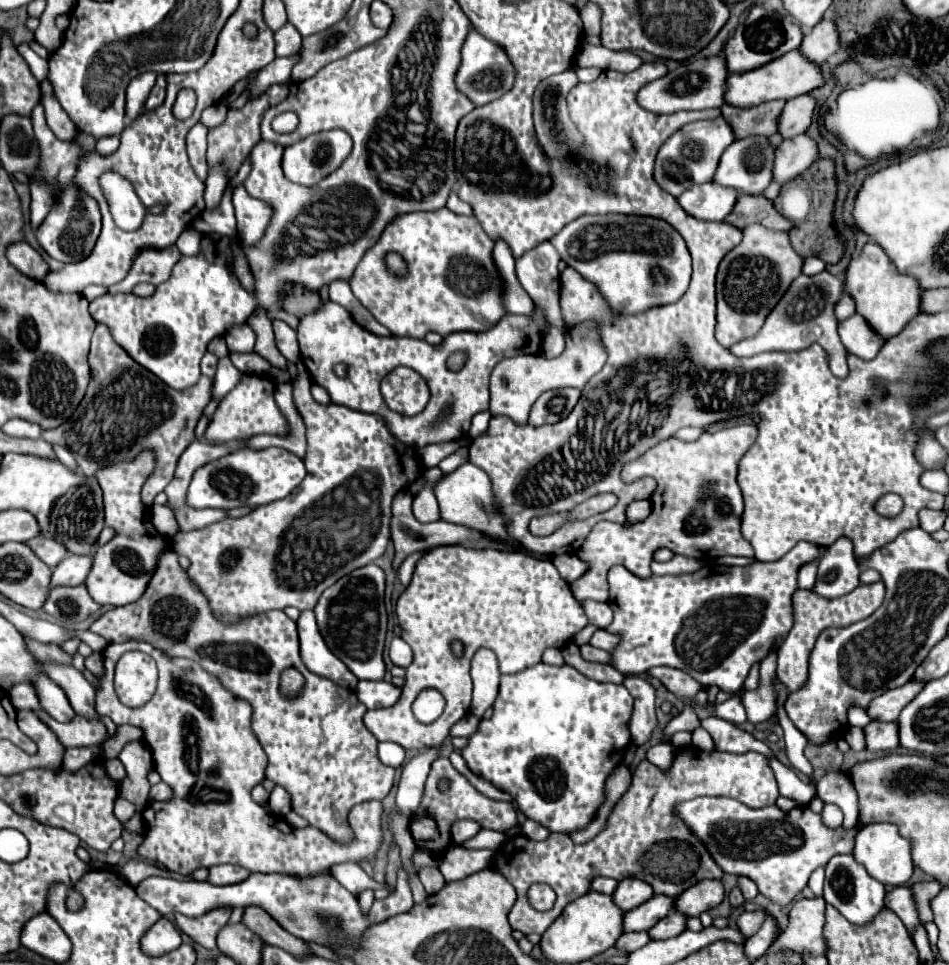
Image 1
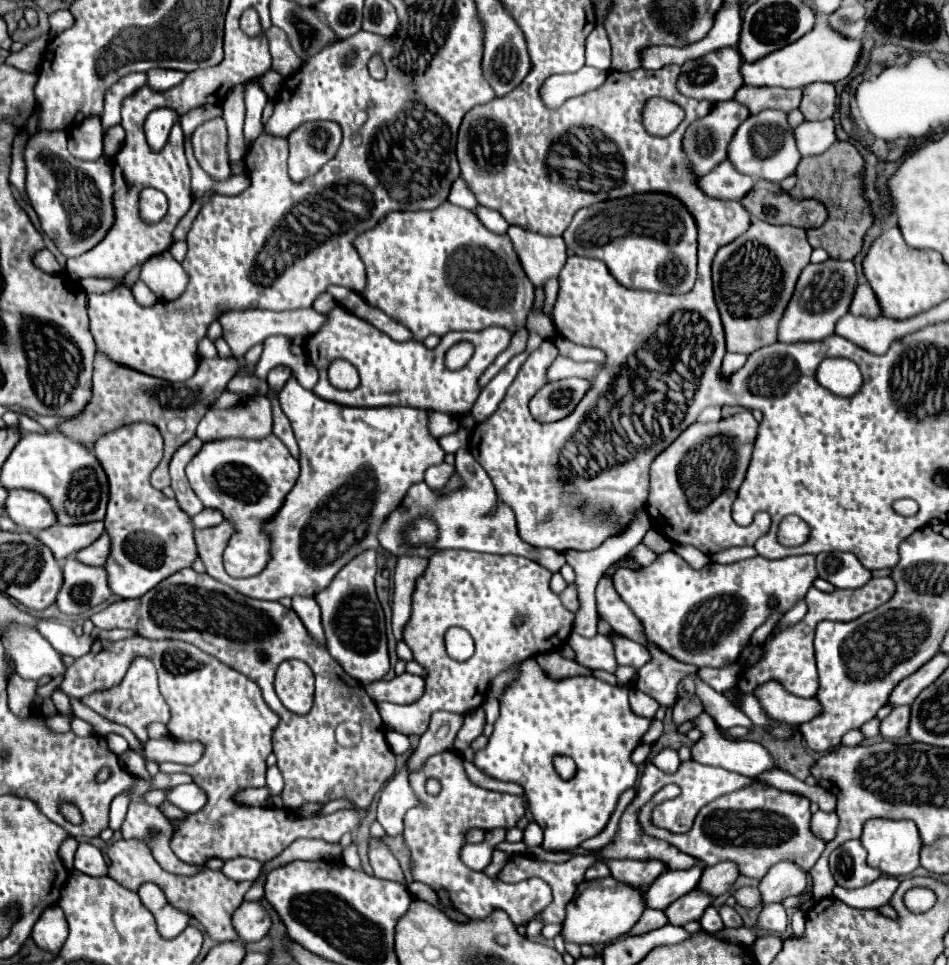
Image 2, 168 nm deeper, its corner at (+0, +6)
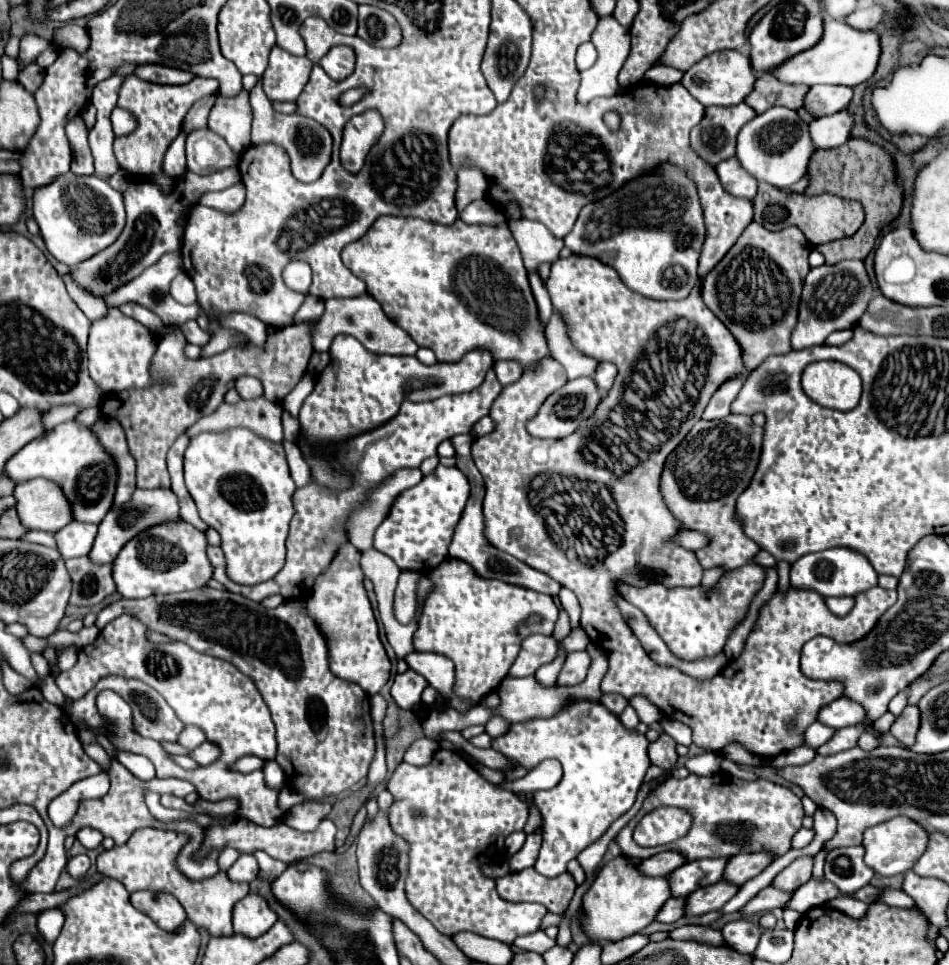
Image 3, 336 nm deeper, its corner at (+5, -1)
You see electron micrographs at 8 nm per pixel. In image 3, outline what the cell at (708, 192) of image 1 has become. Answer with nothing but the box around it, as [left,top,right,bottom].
[715,157,759,199]

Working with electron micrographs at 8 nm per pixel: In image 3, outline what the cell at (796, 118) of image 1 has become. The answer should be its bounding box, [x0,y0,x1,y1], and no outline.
[805,85,853,115]

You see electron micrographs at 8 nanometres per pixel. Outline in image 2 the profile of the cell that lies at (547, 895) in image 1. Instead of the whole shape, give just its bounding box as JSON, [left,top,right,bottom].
[404,752,552,926]

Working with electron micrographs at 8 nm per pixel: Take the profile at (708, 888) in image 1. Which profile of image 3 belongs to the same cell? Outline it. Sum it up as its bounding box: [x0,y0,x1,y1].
[723,851,773,885]

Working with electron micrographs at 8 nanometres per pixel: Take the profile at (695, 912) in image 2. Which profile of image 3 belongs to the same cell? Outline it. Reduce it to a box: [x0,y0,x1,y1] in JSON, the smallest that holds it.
[687,881,739,917]

